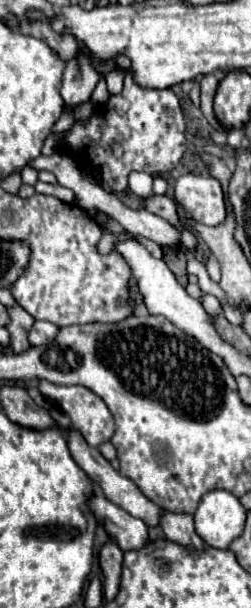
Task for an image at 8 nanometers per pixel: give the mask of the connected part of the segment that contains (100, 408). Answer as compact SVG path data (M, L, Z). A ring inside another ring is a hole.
M47 380L39 382L39 390L47 400L59 404L59 408L71 418L71 428L81 432L85 442L93 448L109 442L115 424L107 404L85 386L59 386Z

